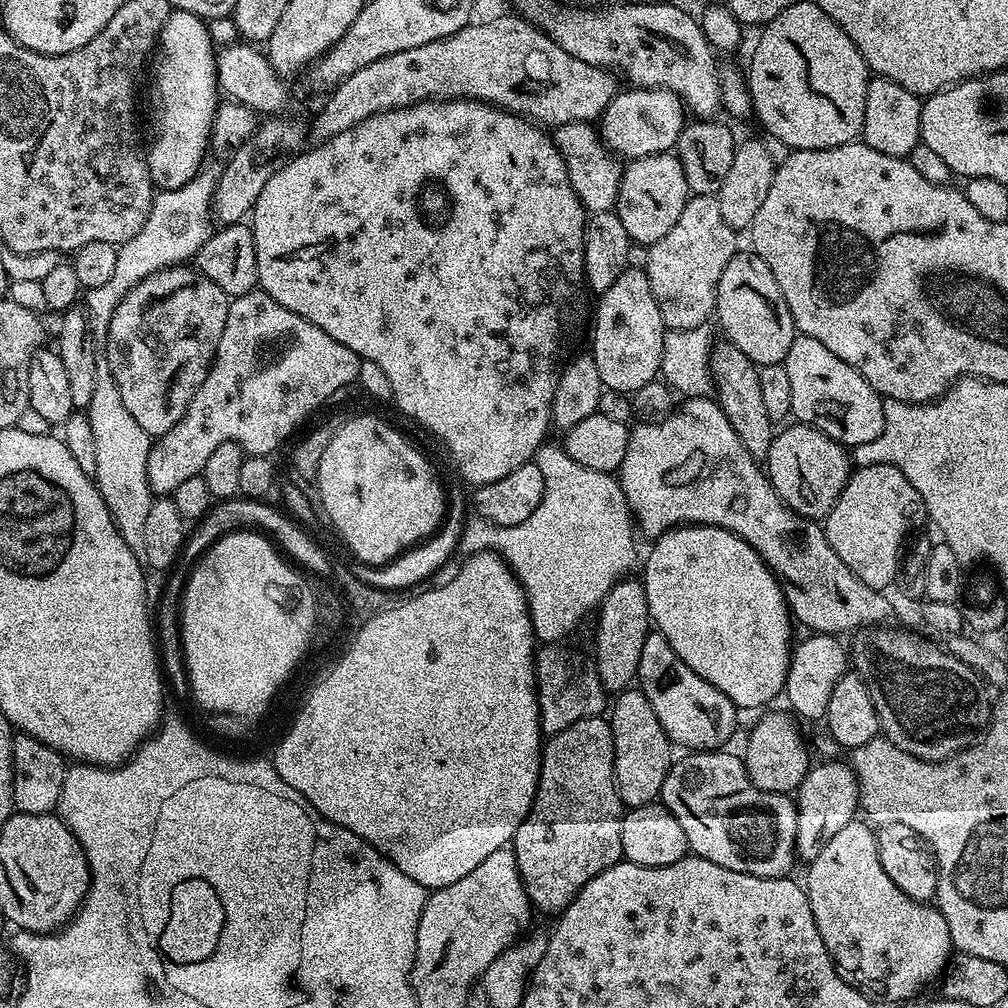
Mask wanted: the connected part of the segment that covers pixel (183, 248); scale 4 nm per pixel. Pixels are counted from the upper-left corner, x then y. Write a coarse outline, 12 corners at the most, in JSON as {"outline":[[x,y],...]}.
{"outline":[[215,171],[153,195],[114,278],[87,289],[89,329],[107,336],[142,278],[191,261],[212,237]]}

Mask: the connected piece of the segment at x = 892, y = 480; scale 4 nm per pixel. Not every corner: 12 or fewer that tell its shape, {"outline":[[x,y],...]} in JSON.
{"outline":[[893,464],[857,467],[822,527],[866,586],[901,571],[922,498]]}

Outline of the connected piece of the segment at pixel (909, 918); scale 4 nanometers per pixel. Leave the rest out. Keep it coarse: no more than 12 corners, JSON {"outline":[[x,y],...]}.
{"outline":[[867,823],[807,865],[842,979],[908,1000],[954,952],[939,908],[890,882]]}

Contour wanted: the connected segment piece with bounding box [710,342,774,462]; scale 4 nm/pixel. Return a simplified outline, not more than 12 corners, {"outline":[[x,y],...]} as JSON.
{"outline":[[734,345],[711,350],[716,400],[752,457],[765,461],[774,422],[759,369]]}

